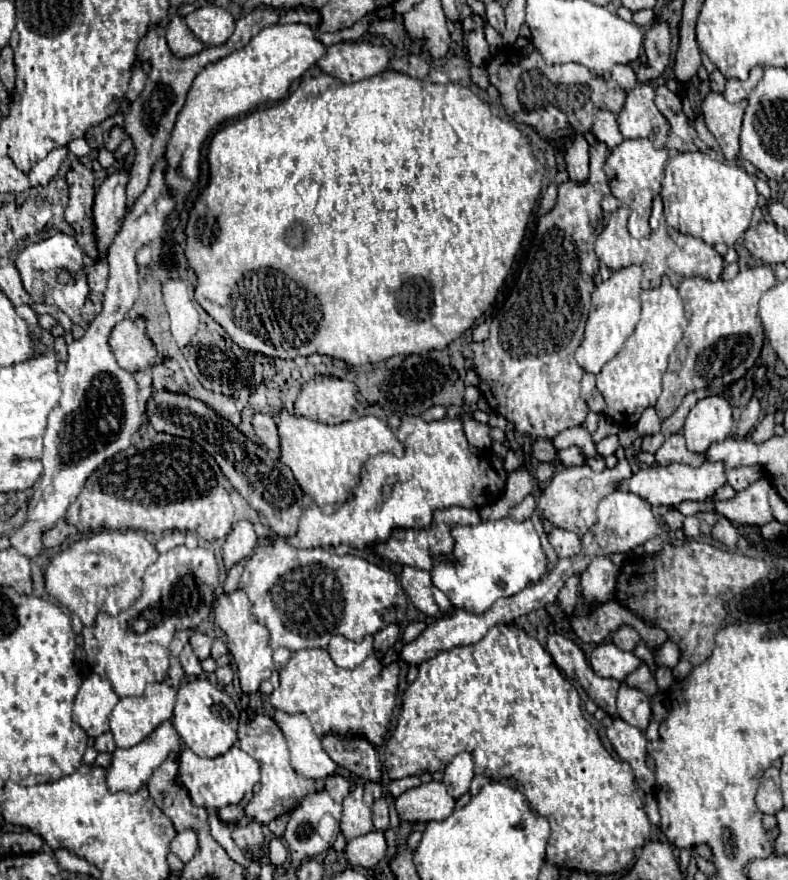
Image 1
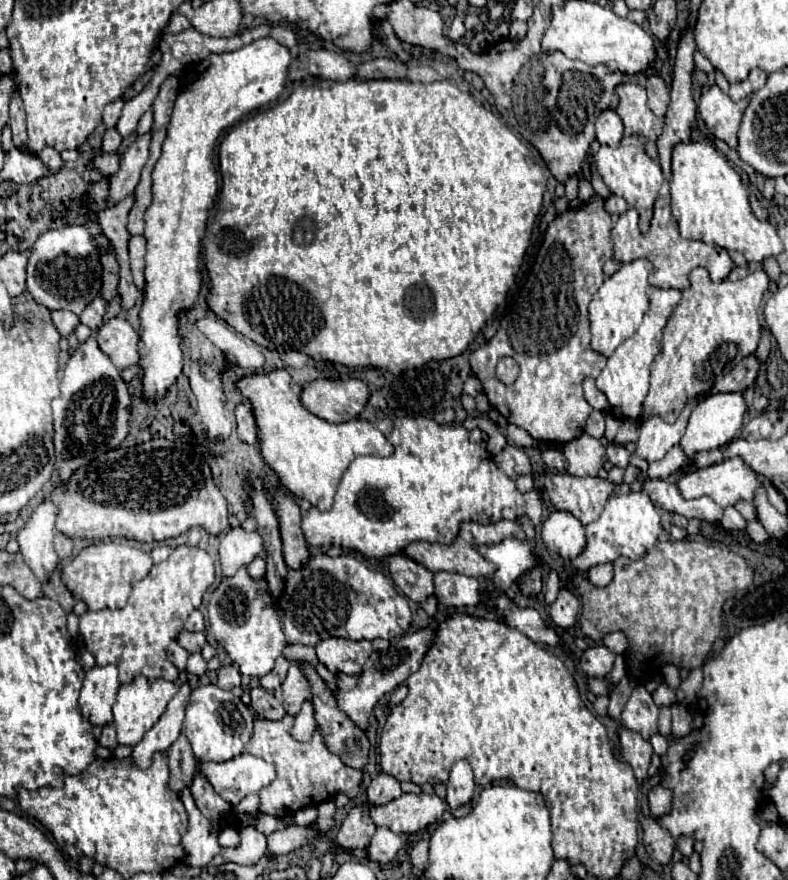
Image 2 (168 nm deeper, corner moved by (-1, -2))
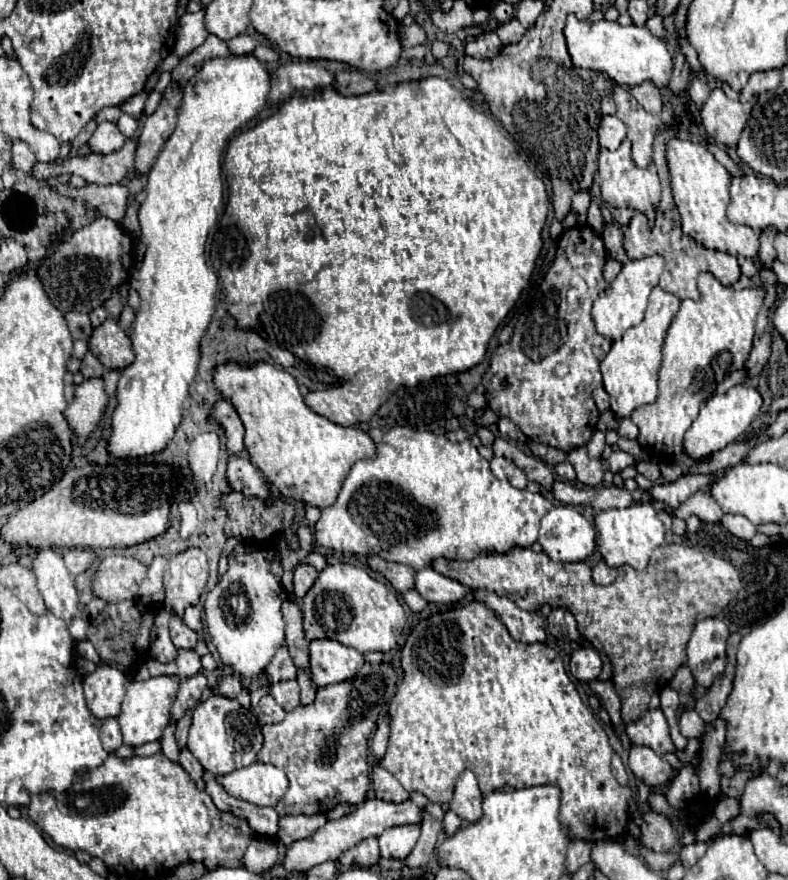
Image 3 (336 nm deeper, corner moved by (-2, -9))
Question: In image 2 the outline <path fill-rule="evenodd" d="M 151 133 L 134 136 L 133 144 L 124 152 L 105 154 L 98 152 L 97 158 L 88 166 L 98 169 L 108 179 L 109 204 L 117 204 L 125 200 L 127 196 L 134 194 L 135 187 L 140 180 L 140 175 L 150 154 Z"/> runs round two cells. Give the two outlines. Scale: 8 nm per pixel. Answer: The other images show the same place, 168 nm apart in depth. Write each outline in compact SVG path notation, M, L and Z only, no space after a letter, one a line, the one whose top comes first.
M151 133L134 136L133 144L121 152L120 166L115 175L108 178L109 204L117 204L127 196L134 194L135 187L140 180L140 175L150 154Z
M99 151L98 155L99 156L97 156L93 162L89 160L89 168L98 169L106 179L115 175L120 166L121 152L116 154L105 154Z

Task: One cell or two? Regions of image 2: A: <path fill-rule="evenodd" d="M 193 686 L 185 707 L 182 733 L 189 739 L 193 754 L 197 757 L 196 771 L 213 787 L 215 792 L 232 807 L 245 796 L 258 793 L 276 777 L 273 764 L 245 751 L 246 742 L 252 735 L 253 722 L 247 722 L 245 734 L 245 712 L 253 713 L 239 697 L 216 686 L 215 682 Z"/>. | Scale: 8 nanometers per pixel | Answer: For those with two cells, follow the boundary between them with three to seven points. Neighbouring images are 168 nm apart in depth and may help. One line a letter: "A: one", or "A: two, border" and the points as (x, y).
A: two, border (244, 751), (223, 761), (198, 761)

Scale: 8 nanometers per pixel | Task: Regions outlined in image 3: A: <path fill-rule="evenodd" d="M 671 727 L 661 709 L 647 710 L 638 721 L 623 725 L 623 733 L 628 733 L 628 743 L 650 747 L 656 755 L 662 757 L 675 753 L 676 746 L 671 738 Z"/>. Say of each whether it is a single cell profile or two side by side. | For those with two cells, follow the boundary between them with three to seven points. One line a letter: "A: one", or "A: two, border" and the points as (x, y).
A: one

